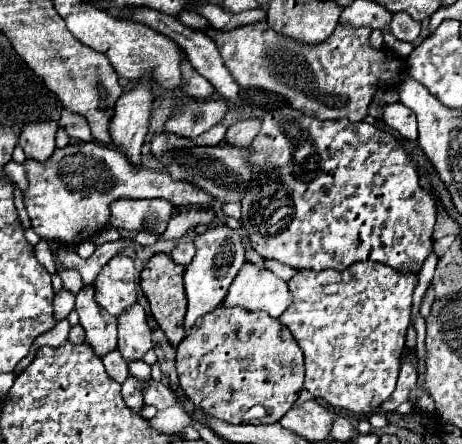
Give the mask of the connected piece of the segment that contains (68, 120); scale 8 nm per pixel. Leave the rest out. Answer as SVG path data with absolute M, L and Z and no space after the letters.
M64 110L58 124L64 126L68 136L72 136L72 138L78 138L82 142L92 142L94 140L92 132L90 132L90 126L88 126L88 120L84 120L84 116L80 116L80 114Z

